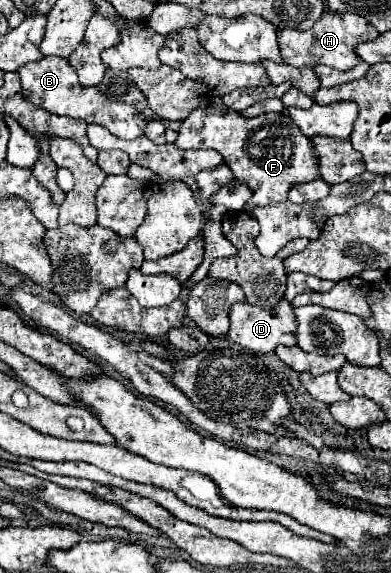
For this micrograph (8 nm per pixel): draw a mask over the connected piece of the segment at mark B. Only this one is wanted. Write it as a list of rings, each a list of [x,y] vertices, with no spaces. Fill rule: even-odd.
[[[45,56],[39,62],[33,64],[25,64],[25,68],[19,68],[19,80],[23,86],[23,96],[25,100],[29,100],[31,104],[45,108],[51,114],[57,116],[71,116],[71,118],[81,118],[87,124],[103,124],[105,128],[109,128],[109,132],[117,134],[117,138],[123,140],[135,140],[139,136],[143,136],[145,124],[149,124],[149,118],[139,112],[135,106],[131,104],[115,104],[109,102],[99,88],[85,88],[79,84],[77,74],[73,72],[73,68],[69,66],[69,62],[65,58],[59,56]]]

